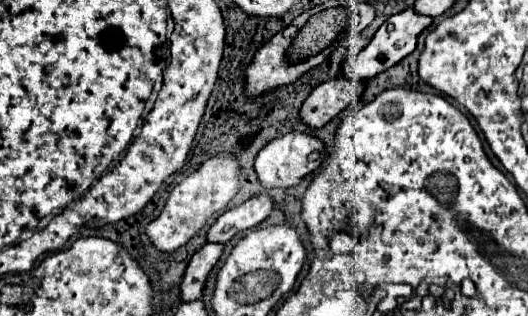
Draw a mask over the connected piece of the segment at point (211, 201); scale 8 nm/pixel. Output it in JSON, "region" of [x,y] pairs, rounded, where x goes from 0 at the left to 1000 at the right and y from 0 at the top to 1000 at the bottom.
{"region":[[[415,487],[384,513],[366,551],[358,551],[343,582],[335,582],[316,633],[309,671],[278,709],[275,741],[297,797],[328,797],[350,778],[407,677],[419,671],[453,595],[453,513],[438,487]]]}

